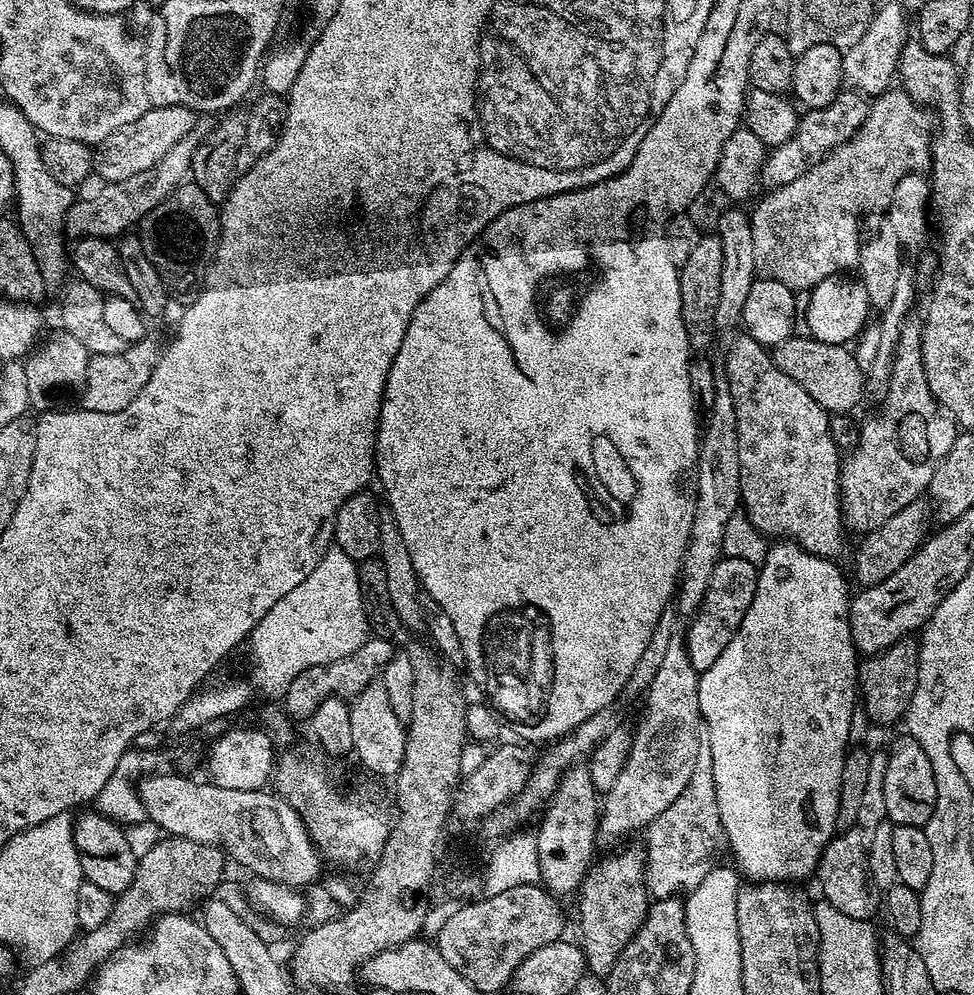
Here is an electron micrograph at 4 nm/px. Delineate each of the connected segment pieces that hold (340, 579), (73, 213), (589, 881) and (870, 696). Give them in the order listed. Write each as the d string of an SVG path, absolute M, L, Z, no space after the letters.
M335 546L318 562L318 566L286 598L274 606L252 631L252 680L268 696L282 698L290 682L310 667L346 658L370 636L362 598L358 590L357 561Z
M197 131L188 132L186 138L173 147L152 168L118 182L103 183L94 196L77 199L66 213L65 235L72 240L84 236L115 239L139 225L144 216L158 206L176 188L187 181L191 173L193 155L200 141Z
M624 848L609 860L597 859L579 886L580 901L576 904L580 911L578 943L584 949L587 971L595 976L607 978L626 942L634 938L638 926L642 926L646 918L650 897L644 885L644 858L645 853L641 849L639 852L636 848Z
M915 639L894 642L885 652L861 659L858 664L858 700L862 712L876 724L896 724L905 719L914 690L918 686L920 645Z

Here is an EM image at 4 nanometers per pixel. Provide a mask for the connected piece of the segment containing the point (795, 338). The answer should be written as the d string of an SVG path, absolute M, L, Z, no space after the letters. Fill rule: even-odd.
M793 334L771 349L774 366L778 366L782 374L794 378L794 382L798 382L798 386L802 386L802 390L806 390L806 394L810 394L810 398L814 398L814 402L818 402L818 406L822 406L828 413L851 413L853 411L851 408L858 407L860 399L866 396L866 372L856 361L855 351L843 344L818 341L809 334L800 335Z

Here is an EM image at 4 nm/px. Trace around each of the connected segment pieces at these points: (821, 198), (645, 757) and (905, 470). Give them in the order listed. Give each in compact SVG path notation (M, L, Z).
M889 90L883 92L881 96L875 97L874 103L869 107L868 116L862 122L861 128L845 144L838 146L829 156L824 156L822 162L818 162L810 170L806 170L806 174L802 174L802 178L794 178L794 182L790 182L786 186L765 191L763 193L765 196L757 202L756 209L751 209L750 219L752 221L752 238L754 240L754 258L756 259L757 273L769 280L782 282L793 290L801 290L800 288L811 290L816 284L822 282L825 277L834 277L837 274L847 273L849 271L847 268L855 269L860 263L860 245L862 243L860 216L868 216L871 212L883 213L890 202L890 194L894 194L894 186L898 186L900 179L909 174L919 173L931 165L933 135L934 120L930 115L929 109L922 104L915 104L908 97L907 92L903 90Z
M674 642L670 646L670 650L666 650L666 655L662 663L658 666L657 672L654 673L654 682L650 682L646 695L643 697L644 713L640 716L636 728L632 732L632 745L630 746L630 754L626 758L626 764L622 766L622 774L618 774L618 782L614 782L614 790L610 790L603 797L602 807L599 809L599 839L604 840L620 840L623 836L628 836L631 832L647 829L654 818L658 818L658 814L662 814L662 810L666 810L666 806L670 806L670 802L674 802L674 798L678 798L678 794L682 794L682 790L686 790L686 782L690 782L690 774L694 774L694 758L698 758L698 738L702 734L702 721L700 719L700 707L698 706L698 682L700 681L700 673L694 670L694 666L688 657L688 649L683 643Z
M919 319L904 321L892 359L888 390L882 396L884 416L872 416L859 425L856 443L840 465L840 515L849 533L872 532L882 522L894 518L902 506L921 499L928 492L934 470L950 454L956 441L958 425L940 407L926 380L921 327Z

